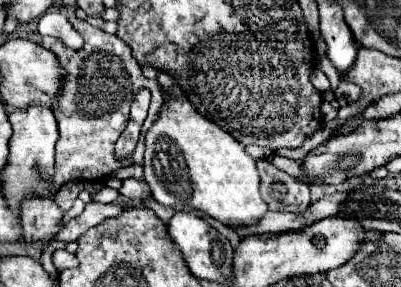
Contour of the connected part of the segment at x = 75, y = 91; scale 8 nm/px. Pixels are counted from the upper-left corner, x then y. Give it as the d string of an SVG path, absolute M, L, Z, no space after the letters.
M77 16L69 18L73 28L81 32L85 44L81 50L71 50L63 46L61 40L43 36L41 46L51 50L59 66L65 70L61 76L61 94L55 98L53 104L53 114L59 124L59 140L57 140L57 154L55 154L55 176L49 184L49 190L55 194L65 182L79 180L79 182L95 182L95 180L105 180L111 176L115 170L123 168L115 158L113 146L119 134L127 128L129 120L129 108L131 102L135 100L135 94L147 86L151 92L151 106L149 106L149 116L147 124L143 128L143 134L139 138L137 150L131 156L131 164L143 166L143 152L145 152L145 134L157 120L161 106L163 106L163 96L159 90L159 84L147 80L141 72L141 66L137 60L133 60L129 46L117 38L105 34L101 28L91 26L85 20L79 20Z

